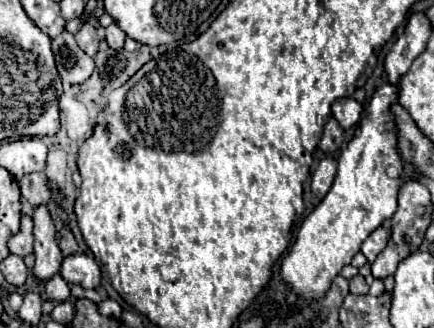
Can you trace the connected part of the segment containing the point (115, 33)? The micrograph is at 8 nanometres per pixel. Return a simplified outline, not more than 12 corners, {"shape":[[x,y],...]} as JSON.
{"shape":[[115,23],[109,25],[107,45],[117,51],[123,49],[125,31]]}

